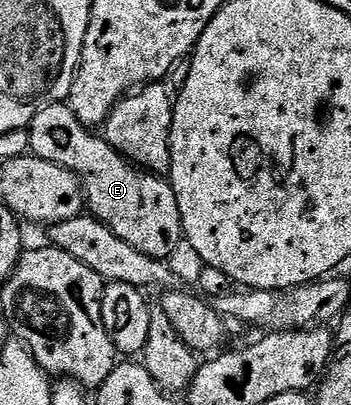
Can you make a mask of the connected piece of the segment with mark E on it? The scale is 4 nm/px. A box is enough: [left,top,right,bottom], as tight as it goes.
[30,103,184,259]

